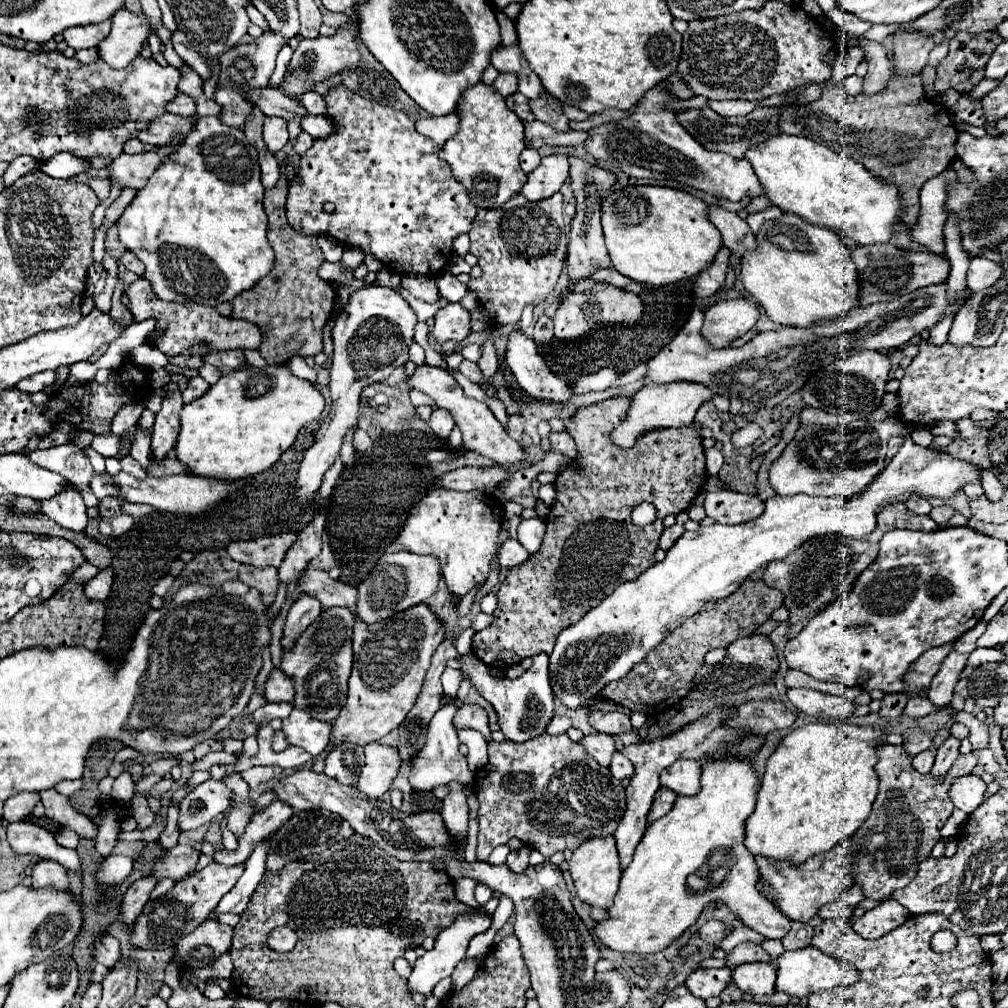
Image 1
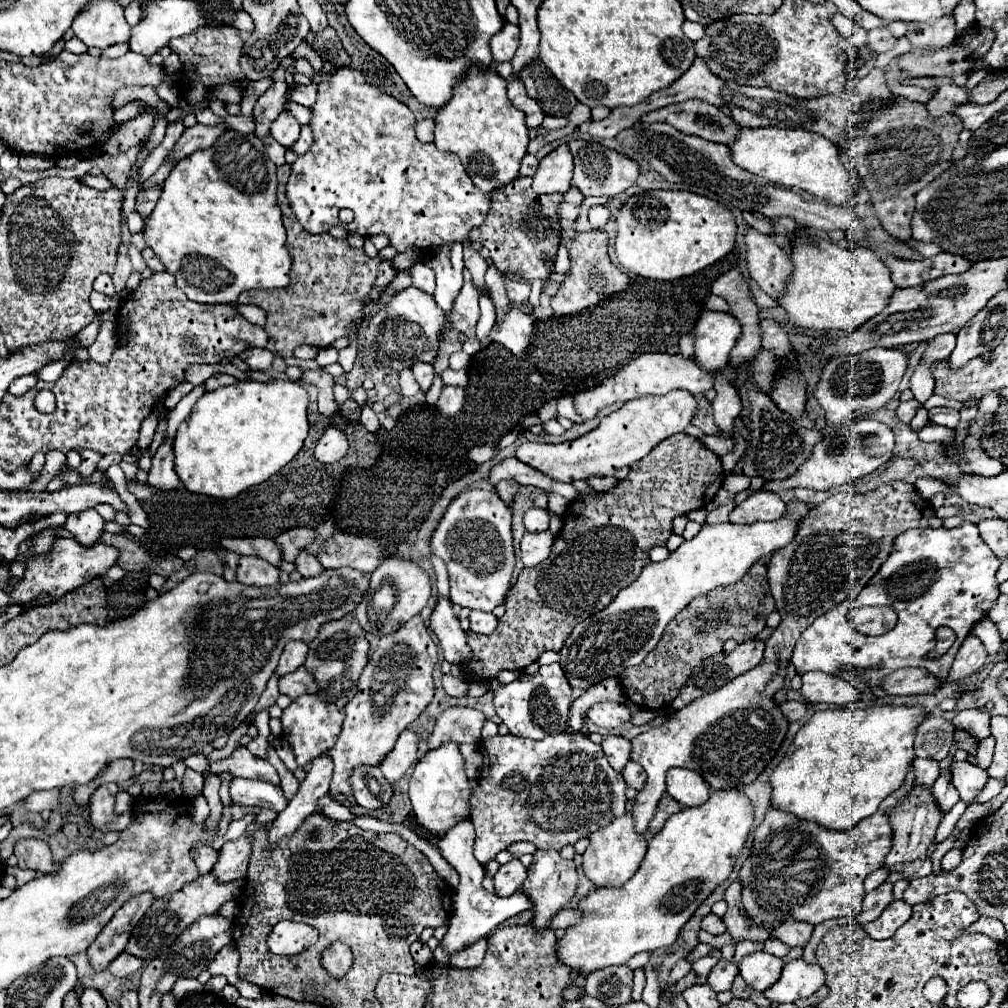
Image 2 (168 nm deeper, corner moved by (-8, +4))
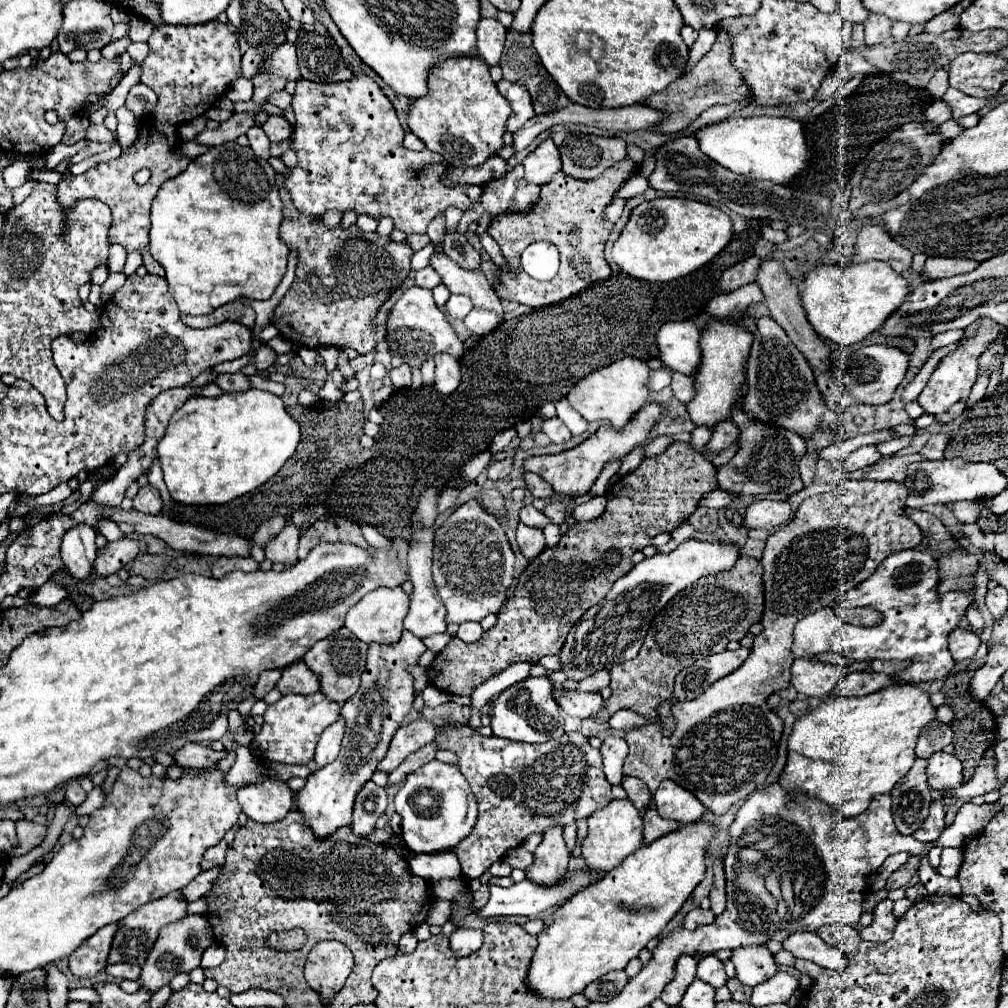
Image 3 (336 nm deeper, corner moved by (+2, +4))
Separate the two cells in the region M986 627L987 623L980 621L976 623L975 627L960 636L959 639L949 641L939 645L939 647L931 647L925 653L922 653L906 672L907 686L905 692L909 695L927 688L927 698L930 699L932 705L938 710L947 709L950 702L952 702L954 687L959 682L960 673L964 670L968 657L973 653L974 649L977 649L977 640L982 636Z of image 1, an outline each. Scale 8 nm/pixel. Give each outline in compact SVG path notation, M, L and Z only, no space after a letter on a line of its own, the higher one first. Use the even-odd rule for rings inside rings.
M980 621L975 627L969 629L964 635L960 636L954 644L954 648L944 658L938 672L929 684L928 696L932 705L936 709L947 709L952 702L954 687L959 682L960 673L964 670L968 657L977 649L977 640L986 630L987 623Z
M956 640L939 645L939 647L931 647L910 665L905 676L907 684L905 692L908 695L929 688L934 674L938 672L944 658L952 651L955 643Z

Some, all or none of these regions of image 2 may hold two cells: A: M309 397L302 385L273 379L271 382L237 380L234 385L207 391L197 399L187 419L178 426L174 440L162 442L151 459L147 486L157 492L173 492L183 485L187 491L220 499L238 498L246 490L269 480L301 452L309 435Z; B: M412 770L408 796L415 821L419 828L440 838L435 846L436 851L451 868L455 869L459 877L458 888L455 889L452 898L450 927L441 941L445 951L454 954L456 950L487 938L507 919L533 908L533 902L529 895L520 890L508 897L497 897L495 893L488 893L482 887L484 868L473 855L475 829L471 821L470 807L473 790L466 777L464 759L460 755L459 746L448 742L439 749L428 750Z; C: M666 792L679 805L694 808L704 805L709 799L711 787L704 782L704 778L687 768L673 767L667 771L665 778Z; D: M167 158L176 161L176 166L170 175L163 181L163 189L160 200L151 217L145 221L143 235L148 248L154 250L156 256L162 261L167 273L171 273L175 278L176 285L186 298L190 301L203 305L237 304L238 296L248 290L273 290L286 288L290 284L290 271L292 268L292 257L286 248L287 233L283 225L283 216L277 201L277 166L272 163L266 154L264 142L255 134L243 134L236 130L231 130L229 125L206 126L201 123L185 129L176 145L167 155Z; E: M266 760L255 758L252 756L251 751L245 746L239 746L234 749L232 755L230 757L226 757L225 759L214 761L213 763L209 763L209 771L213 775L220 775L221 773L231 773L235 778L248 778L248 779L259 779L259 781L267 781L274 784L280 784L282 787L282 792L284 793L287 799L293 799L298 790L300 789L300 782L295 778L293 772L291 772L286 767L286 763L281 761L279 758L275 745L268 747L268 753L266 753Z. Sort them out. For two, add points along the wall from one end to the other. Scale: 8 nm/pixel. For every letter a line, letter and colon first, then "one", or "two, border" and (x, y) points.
A: two, border (173, 440), (171, 442), (173, 471), (182, 484)
B: two, border (470, 820), (460, 820), (440, 838)
C: one
D: two, border (229, 130), (226, 130), (209, 147), (196, 150), (176, 162)
E: two, border (267, 760), (276, 771), (280, 783)

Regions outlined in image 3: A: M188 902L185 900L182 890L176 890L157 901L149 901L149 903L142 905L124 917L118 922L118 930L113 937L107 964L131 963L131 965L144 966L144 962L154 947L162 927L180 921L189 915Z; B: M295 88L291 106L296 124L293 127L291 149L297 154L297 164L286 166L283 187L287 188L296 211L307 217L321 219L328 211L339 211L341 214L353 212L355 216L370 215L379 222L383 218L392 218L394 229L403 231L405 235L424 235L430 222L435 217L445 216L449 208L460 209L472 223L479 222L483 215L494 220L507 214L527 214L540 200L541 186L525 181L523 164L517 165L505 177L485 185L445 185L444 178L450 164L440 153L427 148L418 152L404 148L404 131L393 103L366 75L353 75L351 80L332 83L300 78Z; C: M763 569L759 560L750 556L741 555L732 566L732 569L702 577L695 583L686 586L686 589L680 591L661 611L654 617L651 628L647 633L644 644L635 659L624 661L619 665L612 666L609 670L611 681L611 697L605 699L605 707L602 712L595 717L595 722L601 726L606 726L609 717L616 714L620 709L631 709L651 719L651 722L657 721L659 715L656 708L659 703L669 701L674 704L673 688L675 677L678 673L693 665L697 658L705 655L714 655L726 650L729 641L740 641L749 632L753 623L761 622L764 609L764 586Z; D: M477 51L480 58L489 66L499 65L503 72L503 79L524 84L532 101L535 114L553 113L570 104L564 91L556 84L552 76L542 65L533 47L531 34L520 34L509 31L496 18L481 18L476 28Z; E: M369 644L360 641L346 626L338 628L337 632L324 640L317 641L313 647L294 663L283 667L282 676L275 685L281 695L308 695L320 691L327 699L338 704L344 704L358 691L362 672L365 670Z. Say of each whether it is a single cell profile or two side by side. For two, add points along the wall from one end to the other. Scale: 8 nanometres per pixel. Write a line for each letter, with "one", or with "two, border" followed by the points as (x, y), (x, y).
A: one
B: two, border (483, 185), (478, 202), (464, 212)
C: one
D: two, border (507, 30), (503, 47), (499, 64)
E: two, border (300, 660), (317, 676), (319, 690)

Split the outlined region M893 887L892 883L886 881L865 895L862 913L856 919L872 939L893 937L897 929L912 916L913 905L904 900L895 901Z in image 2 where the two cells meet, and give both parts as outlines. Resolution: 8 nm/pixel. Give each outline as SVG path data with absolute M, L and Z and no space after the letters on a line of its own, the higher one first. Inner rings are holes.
M886 881L880 887L874 889L874 891L867 892L863 901L862 913L856 918L858 924L864 926L875 921L884 912L886 906L894 901L893 887L892 883Z
M904 900L892 901L886 906L884 912L875 921L864 925L866 933L872 939L883 940L893 937L897 929L907 923L913 913L913 905L909 905Z

